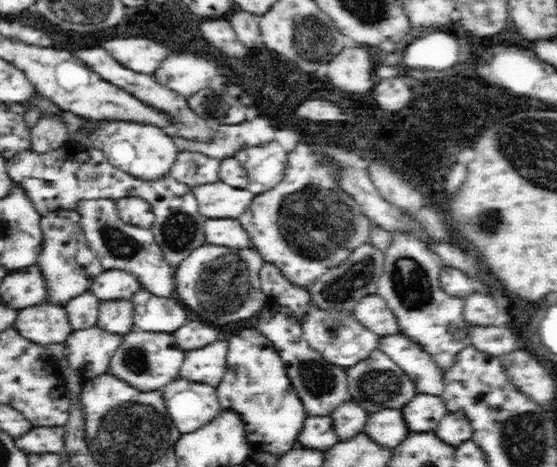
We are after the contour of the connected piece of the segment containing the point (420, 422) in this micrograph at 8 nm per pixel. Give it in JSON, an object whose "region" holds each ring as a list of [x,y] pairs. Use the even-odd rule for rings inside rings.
{"region":[[[418,394],[402,411],[404,411],[404,421],[408,423],[408,431],[412,433],[434,431],[438,421],[447,414],[440,397]]]}

